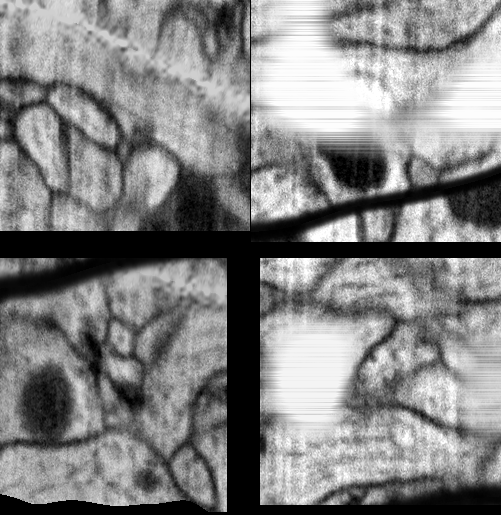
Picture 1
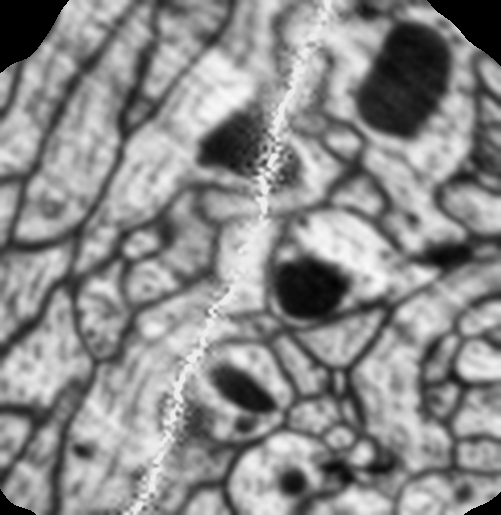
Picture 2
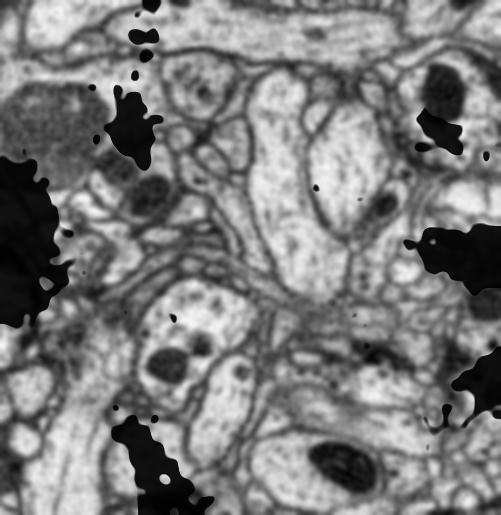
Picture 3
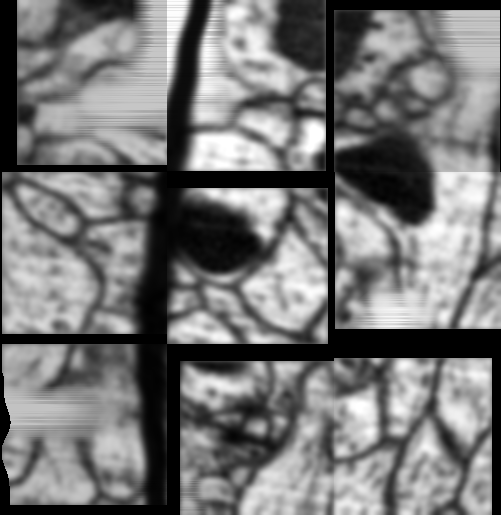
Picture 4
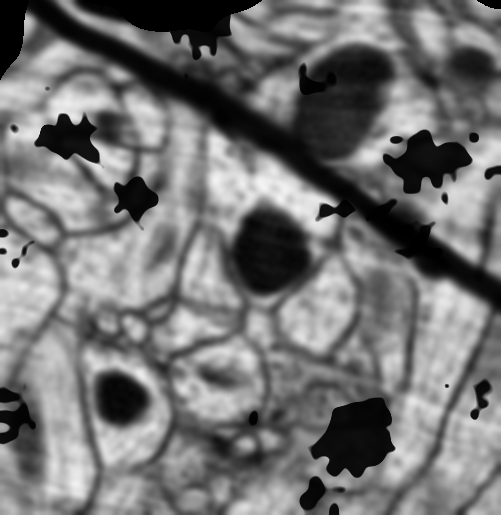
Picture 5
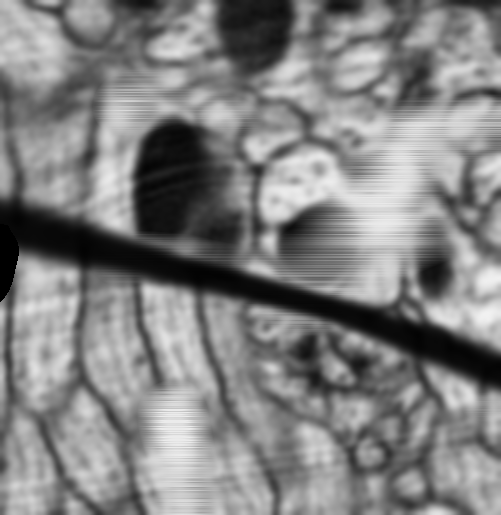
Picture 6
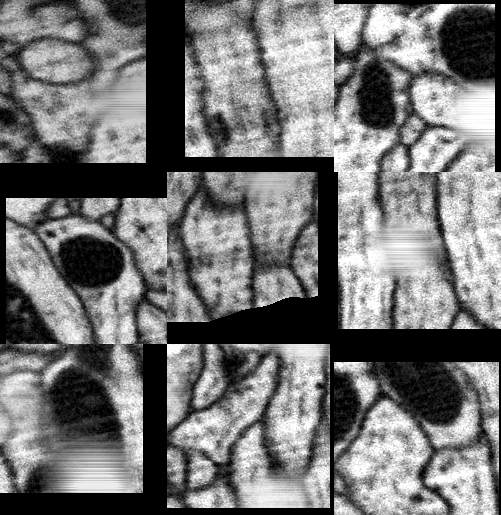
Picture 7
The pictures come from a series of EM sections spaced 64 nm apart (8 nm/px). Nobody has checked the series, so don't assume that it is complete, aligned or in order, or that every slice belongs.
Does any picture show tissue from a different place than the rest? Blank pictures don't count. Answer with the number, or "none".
3

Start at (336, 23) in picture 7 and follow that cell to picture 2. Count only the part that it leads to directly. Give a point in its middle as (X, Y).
(435, 366)

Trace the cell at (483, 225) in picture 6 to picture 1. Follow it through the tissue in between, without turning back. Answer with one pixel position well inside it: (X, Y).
(19, 198)

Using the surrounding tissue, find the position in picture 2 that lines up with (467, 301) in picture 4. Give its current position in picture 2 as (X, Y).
(103, 177)

